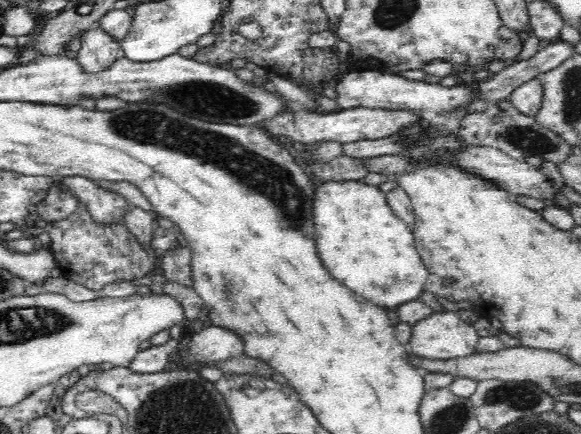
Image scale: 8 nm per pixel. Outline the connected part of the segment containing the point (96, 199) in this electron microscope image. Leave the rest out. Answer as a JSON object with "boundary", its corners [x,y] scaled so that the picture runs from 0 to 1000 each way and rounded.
{"boundary":[[[141,403],[105,406],[96,422],[150,472],[164,509],[191,509],[210,502],[220,461],[196,438],[170,426],[164,412]]]}

